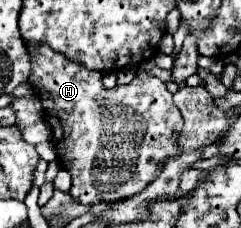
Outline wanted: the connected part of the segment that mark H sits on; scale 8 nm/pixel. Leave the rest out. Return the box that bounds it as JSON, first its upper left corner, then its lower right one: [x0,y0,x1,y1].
[28,46,182,206]

